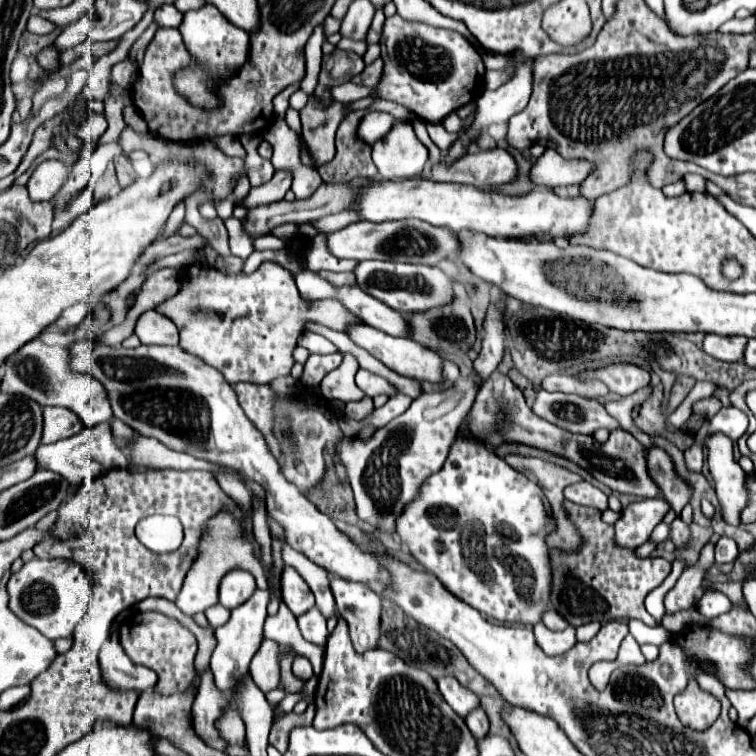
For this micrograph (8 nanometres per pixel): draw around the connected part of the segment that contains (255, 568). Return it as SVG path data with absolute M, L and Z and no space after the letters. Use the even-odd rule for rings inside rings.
M221 513L215 515L209 523L207 523L207 533L203 537L203 543L199 545L199 559L197 563L193 563L191 571L187 573L183 587L175 599L175 605L189 617L193 617L195 613L205 611L207 607L217 603L217 589L219 589L219 581L225 573L233 571L233 569L247 569L255 579L257 579L257 587L263 589L267 587L267 579L265 579L265 569L263 565L259 565L259 561L253 555L251 543L243 537L243 529L241 523L229 515L229 513Z

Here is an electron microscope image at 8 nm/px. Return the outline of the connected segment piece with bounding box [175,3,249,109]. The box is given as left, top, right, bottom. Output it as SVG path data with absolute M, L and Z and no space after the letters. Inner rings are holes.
M203 5L195 11L187 11L183 15L183 23L179 25L179 31L183 35L183 43L189 49L189 53L195 57L193 69L187 71L187 75L175 77L175 87L179 93L183 93L187 99L191 99L197 107L213 109L219 105L219 99L211 93L211 87L225 77L231 77L245 61L249 51L249 33L241 27L235 27L231 21L227 21L217 7Z

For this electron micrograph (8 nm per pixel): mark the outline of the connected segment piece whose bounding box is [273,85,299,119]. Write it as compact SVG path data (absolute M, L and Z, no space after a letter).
M291 85L291 87L287 87L283 93L279 93L275 99L273 99L273 107L277 105L277 119L285 119L285 111L287 111L287 107L289 107L289 95L293 93L293 91L297 91L299 89L299 85Z

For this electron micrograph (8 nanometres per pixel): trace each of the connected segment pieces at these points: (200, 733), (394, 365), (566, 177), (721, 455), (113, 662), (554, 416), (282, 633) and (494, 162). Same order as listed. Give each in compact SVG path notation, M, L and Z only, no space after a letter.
M205 671L201 675L199 693L193 703L193 723L195 723L197 737L203 739L203 743L207 743L213 749L223 749L223 739L219 737L213 723L221 715L225 705L227 705L227 699L221 691L217 691L211 671Z
M351 323L351 325L347 325L345 333L349 335L349 339L355 345L369 351L375 359L379 359L383 365L387 365L395 373L399 373L403 377L411 377L411 379L431 381L431 383L441 381L441 363L443 363L443 359L435 351L429 351L427 347L419 345L417 341L403 339L403 337L391 337L391 335L387 335L387 333L379 331L379 329L373 329L371 325L365 325L365 323Z
M547 149L535 161L531 177L543 187L567 187L581 185L591 171L595 171L595 163L587 163L587 159L563 159L555 149Z
M711 433L703 443L709 451L709 473L715 481L723 519L729 525L739 525L739 513L747 505L747 491L743 489L745 471L733 459L733 441L725 433Z
M109 637L103 647L101 647L101 669L103 669L103 679L115 687L115 689L153 689L157 683L155 671L135 665L125 651L121 649L119 637Z
M541 389L537 391L531 409L541 419L583 435L591 435L599 427L607 427L611 431L619 427L617 421L605 413L603 405L597 399L579 395L549 393Z
M285 603L280 604L279 611L275 615L267 617L267 621L265 621L265 639L273 639L279 645L289 645L291 649L297 651L297 655L307 657L313 663L315 675L319 677L321 665L323 665L323 647L315 645L315 643L309 643L301 637L297 619Z
M495 147L489 151L467 153L451 167L443 163L431 169L433 181L451 181L451 183L467 183L479 189L489 189L497 185L507 185L515 181L519 175L519 167L513 161L507 149Z

